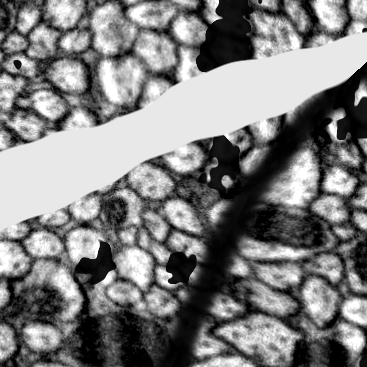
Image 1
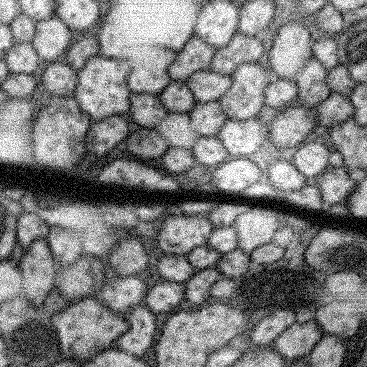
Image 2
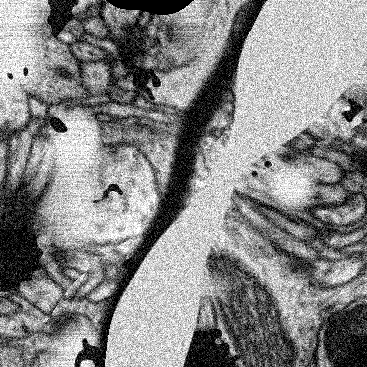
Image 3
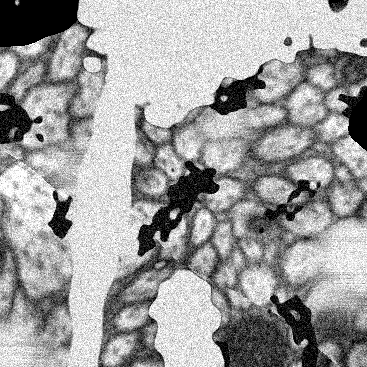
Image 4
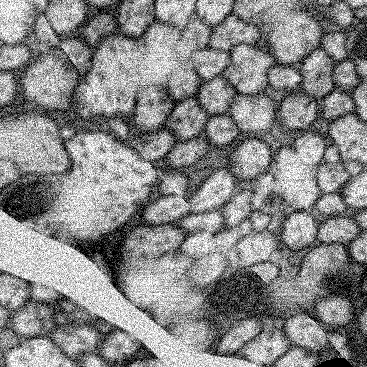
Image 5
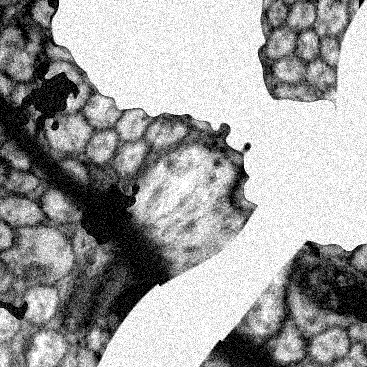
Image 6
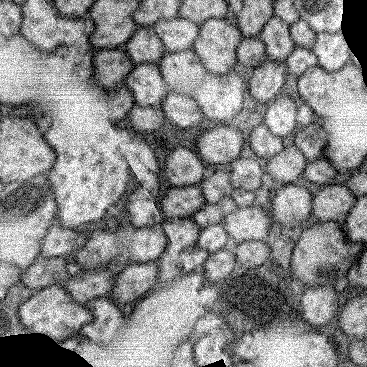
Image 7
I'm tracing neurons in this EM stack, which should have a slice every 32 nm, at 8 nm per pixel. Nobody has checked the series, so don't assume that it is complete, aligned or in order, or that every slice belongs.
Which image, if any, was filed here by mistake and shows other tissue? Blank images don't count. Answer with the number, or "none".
3

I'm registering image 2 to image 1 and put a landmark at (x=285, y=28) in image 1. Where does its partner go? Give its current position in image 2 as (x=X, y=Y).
(x=94, y=68)

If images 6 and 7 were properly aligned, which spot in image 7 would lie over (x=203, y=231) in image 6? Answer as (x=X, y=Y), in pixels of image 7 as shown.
(x=76, y=168)

